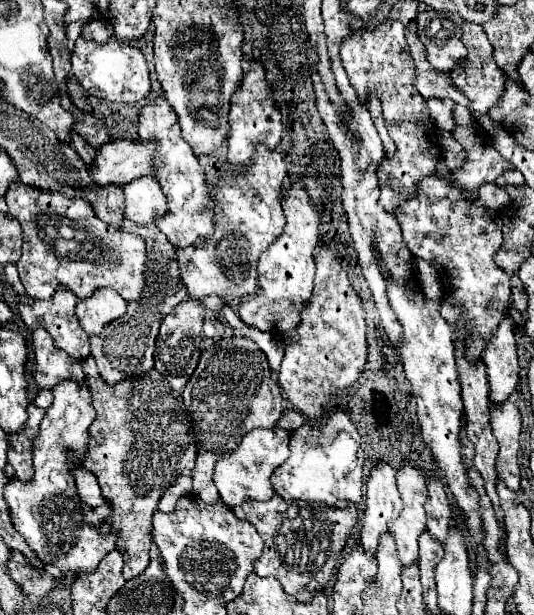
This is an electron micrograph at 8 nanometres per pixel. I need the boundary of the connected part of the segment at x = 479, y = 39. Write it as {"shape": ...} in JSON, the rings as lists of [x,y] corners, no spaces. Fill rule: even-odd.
{"shape":[[[464,22],[464,26],[462,26],[462,42],[464,42],[464,46],[468,50],[468,56],[462,62],[458,62],[458,66],[450,72],[450,76],[452,76],[454,86],[458,90],[462,90],[466,94],[466,98],[470,98],[470,106],[468,106],[470,114],[476,116],[476,118],[480,118],[492,106],[496,106],[496,102],[500,100],[500,94],[504,90],[504,72],[496,66],[494,60],[490,60],[492,58],[492,50],[490,50],[492,46],[490,46],[490,42],[488,42],[482,26]],[[492,70],[498,70],[498,72],[492,72]]]}

